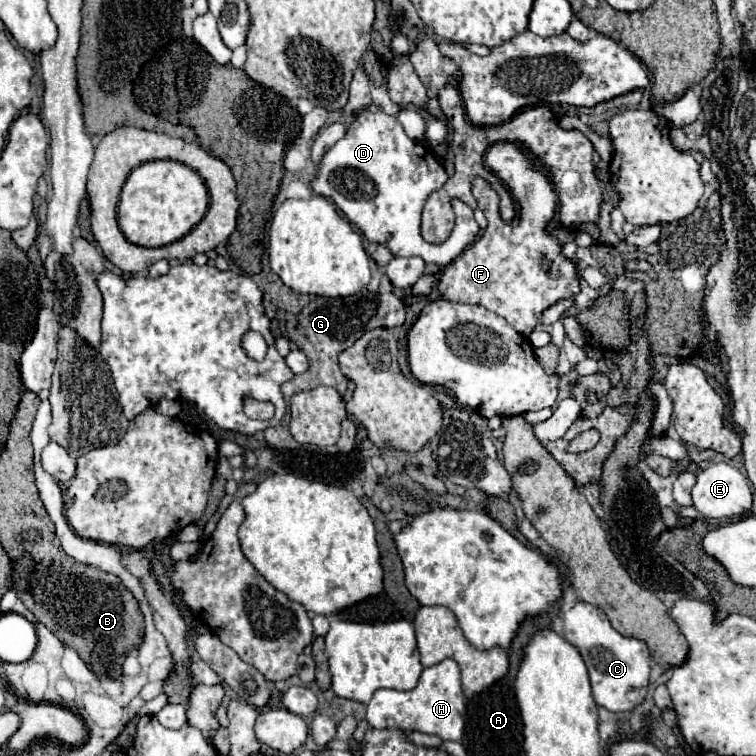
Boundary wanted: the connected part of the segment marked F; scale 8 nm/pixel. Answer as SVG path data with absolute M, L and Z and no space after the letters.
M494 143L488 149L486 165L510 187L520 207L520 219L514 225L506 225L498 213L498 193L486 179L474 177L472 193L488 219L488 227L480 241L464 249L450 267L442 271L438 289L448 301L486 307L488 311L504 317L516 331L520 331L520 335L528 337L546 307L560 299L570 299L580 291L578 273L574 269L574 261L566 259L560 249L556 249L560 247L558 241L546 233L546 223L548 219L554 219L558 207L558 197L548 175L542 173L528 153L514 143Z

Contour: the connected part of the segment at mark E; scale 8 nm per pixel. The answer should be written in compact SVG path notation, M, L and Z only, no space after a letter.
M710 463L706 469L698 473L698 481L692 489L692 499L694 499L694 507L704 517L714 517L714 519L736 517L736 515L744 515L750 511L752 489L750 489L750 481L736 467L728 463Z

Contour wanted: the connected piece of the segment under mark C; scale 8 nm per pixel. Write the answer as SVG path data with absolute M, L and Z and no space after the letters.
M584 601L564 613L564 639L580 651L588 667L592 697L598 705L608 711L632 711L634 705L644 701L650 683L650 651L644 641L620 635L600 607Z

